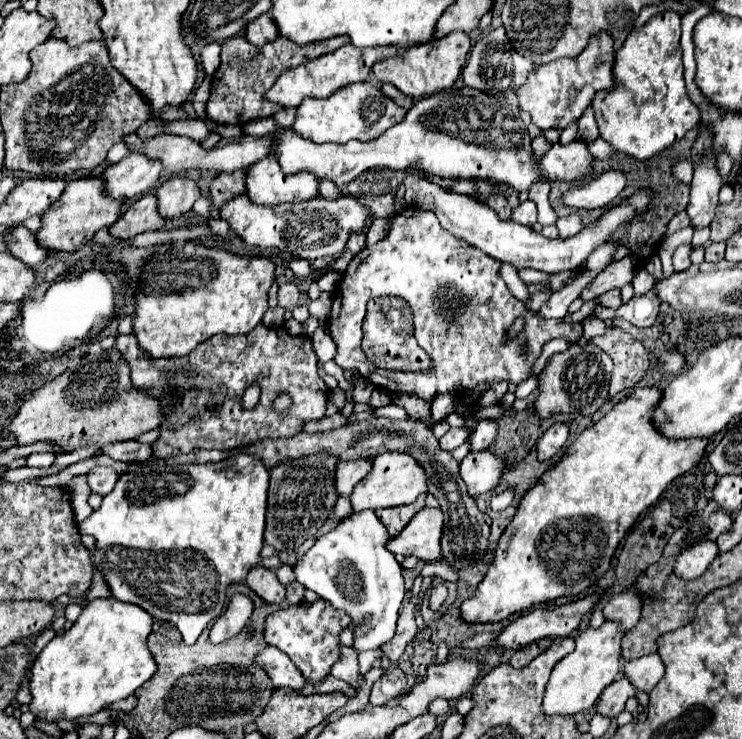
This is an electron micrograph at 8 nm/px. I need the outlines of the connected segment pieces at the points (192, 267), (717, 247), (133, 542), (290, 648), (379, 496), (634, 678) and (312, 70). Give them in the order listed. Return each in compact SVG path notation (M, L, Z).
M188 241L182 249L170 247L160 251L146 263L136 291L136 319L134 335L142 349L152 357L184 357L196 349L198 343L216 333L244 335L250 333L268 309L268 291L274 285L274 263L264 257L234 255L224 249L210 249Z
M708 243L706 245L706 261L722 261L724 259L724 243Z
M252 457L252 463L248 467L240 467L240 473L234 469L222 469L218 463L184 463L184 465L170 465L170 463L160 463L158 467L140 467L136 471L130 471L126 475L122 475L116 483L116 487L112 489L112 493L108 493L102 499L100 509L96 509L88 519L84 519L82 523L78 523L80 533L88 533L96 539L96 553L94 553L94 563L98 565L98 569L104 573L104 579L112 591L112 595L118 601L126 601L126 603L134 603L140 605L142 609L146 609L154 619L160 621L172 621L178 631L182 633L186 643L194 643L200 633L204 631L204 627L214 621L224 605L226 605L226 589L232 583L244 583L246 575L252 567L260 565L262 557L260 557L260 549L264 545L262 533L264 533L264 513L266 513L266 497L268 497L268 479L270 479L270 471L264 469L262 459Z
M320 599L320 601L312 603L310 607L298 605L298 607L286 607L286 609L278 609L274 613L270 613L266 617L264 639L268 645L282 649L294 661L294 665L302 671L302 675L308 677L312 683L316 683L330 673L330 667L338 659L338 655L340 655L338 653L338 641L340 641L338 635L350 623L352 621L344 611L332 607L328 601Z
M382 453L374 457L372 471L364 481L360 481L354 491L352 491L352 509L362 511L362 509L382 509L382 507L398 507L398 505L408 505L418 499L418 495L428 493L428 479L424 467L414 461L408 453Z
M658 653L628 661L624 665L624 675L632 681L632 685L636 689L642 689L646 693L650 693L654 689L654 685L664 677L664 665L662 659L658 657Z
M344 45L344 47L336 49L334 53L326 53L314 61L308 61L306 65L284 71L278 77L278 81L272 85L270 93L266 93L266 99L280 103L284 107L298 107L304 101L304 97L330 97L334 91L338 91L344 85L366 81L370 71L372 71L372 65L376 61L390 59L396 53L398 53L398 49L394 45L390 45L390 47L388 45L386 47L366 47L366 49L358 49L354 45Z

